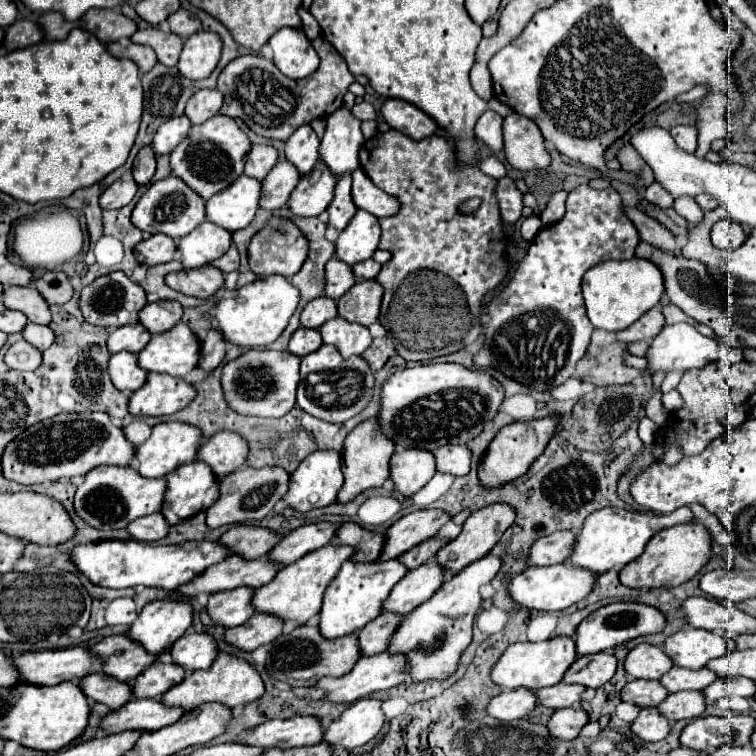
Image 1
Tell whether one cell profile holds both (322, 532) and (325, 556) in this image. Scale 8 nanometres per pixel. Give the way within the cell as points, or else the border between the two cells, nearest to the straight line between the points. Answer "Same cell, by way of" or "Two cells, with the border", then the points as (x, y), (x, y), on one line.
Two cells, with the border (279, 568), (298, 562), (298, 559), (301, 559), (304, 555), (334, 541)

